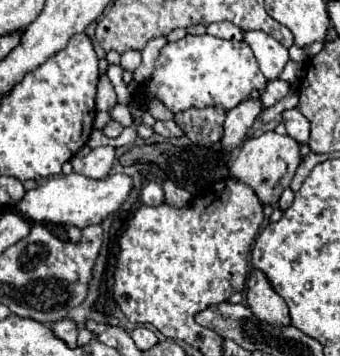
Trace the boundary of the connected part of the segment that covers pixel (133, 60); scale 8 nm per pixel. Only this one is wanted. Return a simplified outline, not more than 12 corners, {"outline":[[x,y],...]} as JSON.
{"outline":[[126,51],[120,67],[134,71],[140,65],[138,51]]}

